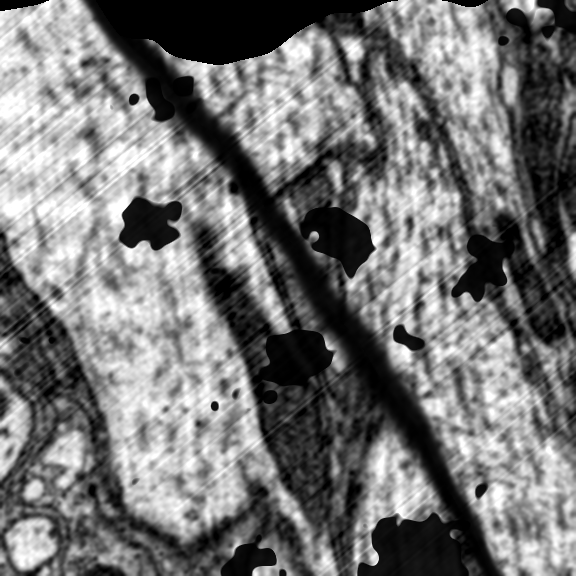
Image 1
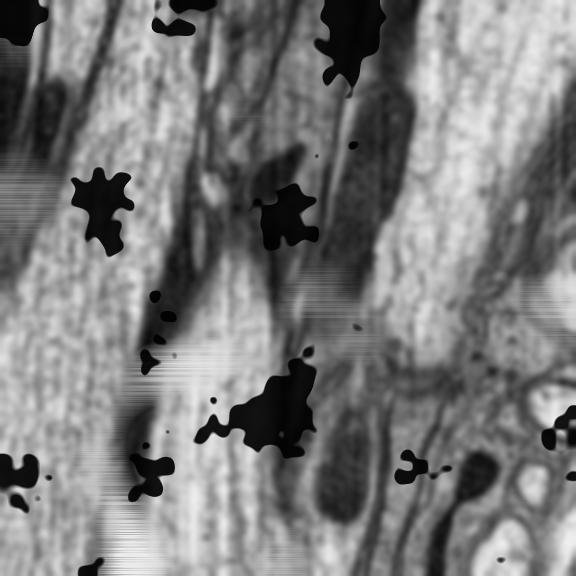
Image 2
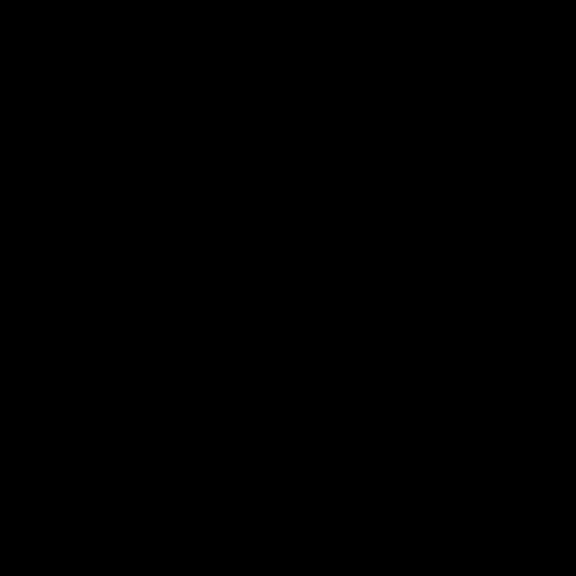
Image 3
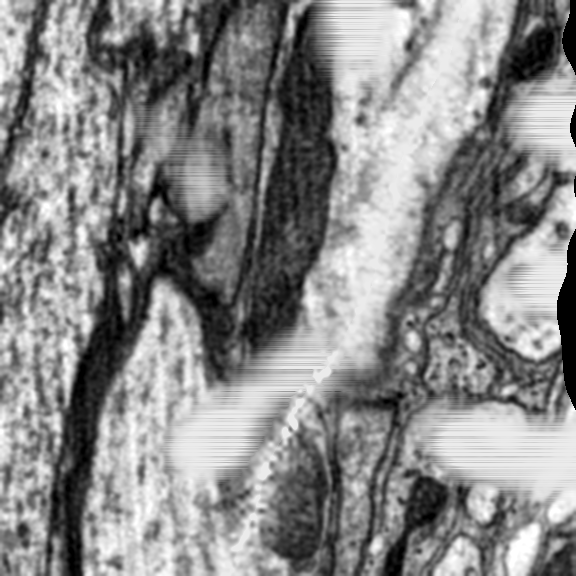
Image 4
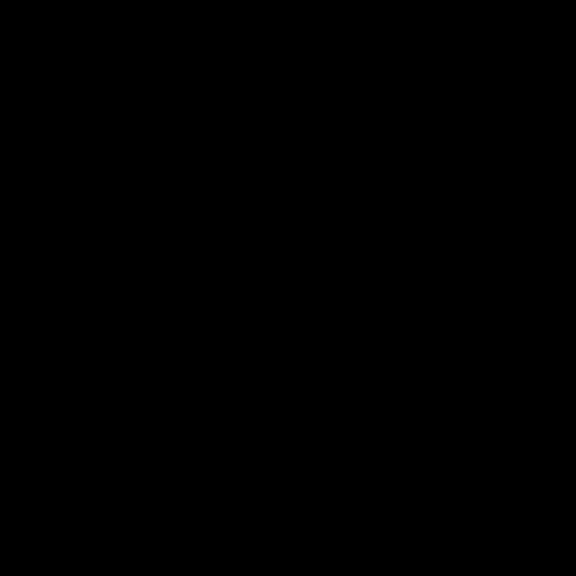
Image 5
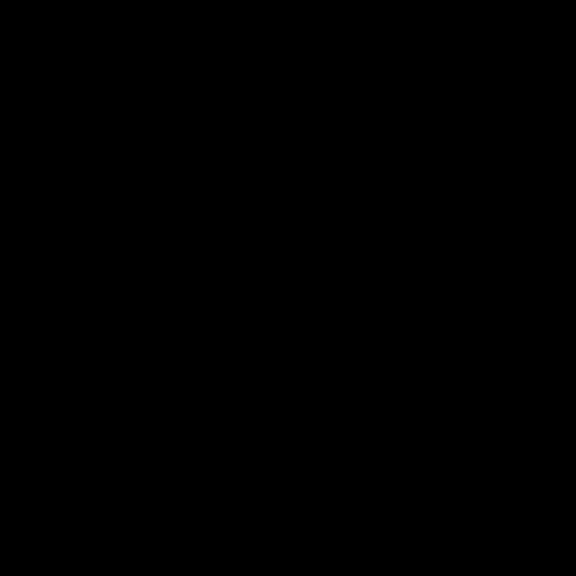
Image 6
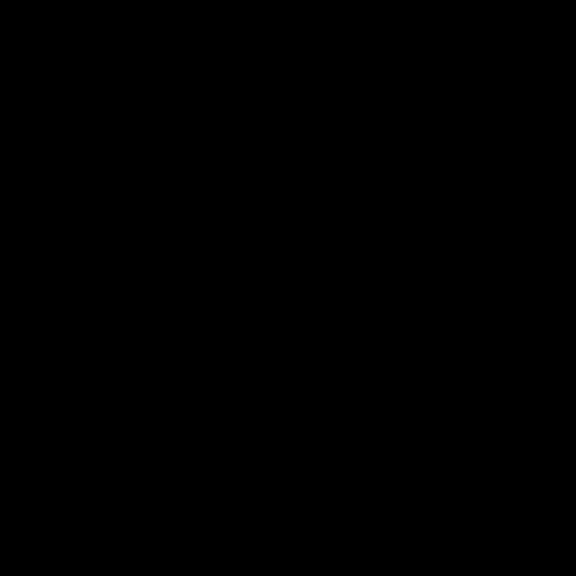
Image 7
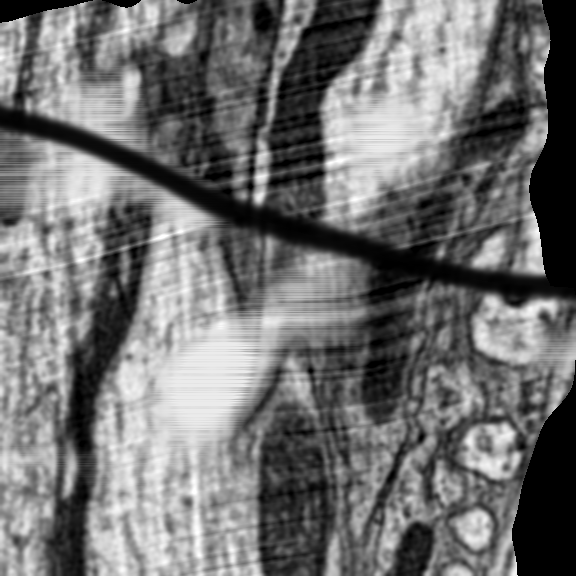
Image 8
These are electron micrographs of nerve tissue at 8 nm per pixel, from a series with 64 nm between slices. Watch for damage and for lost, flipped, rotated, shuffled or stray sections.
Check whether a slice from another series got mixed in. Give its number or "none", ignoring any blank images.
none

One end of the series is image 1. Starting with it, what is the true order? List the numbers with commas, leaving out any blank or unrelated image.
1, 2, 4, 8

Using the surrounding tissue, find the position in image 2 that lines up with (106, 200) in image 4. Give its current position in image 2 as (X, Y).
(184, 135)

